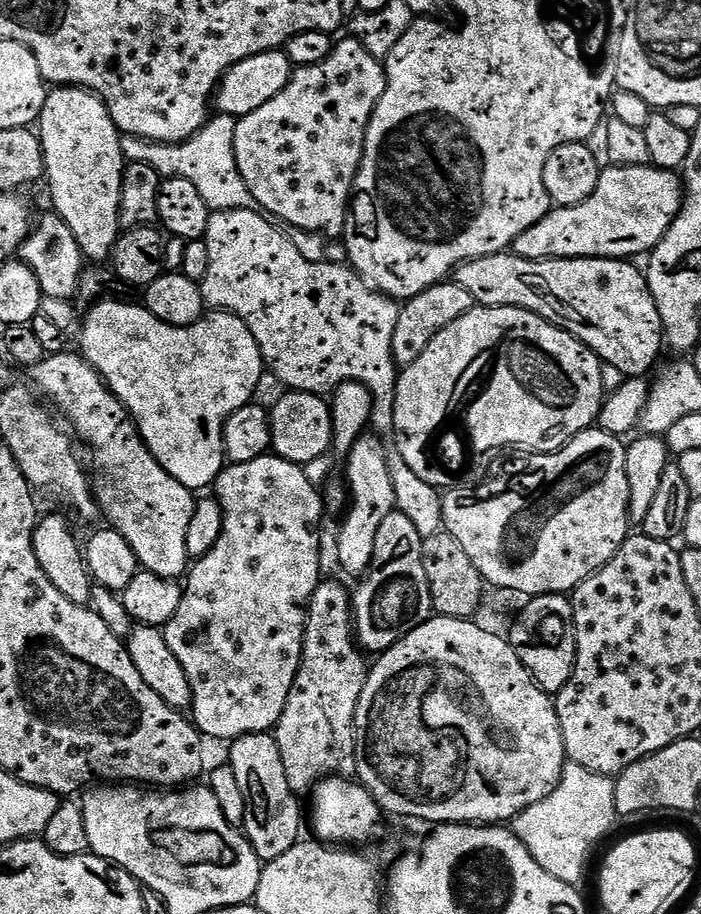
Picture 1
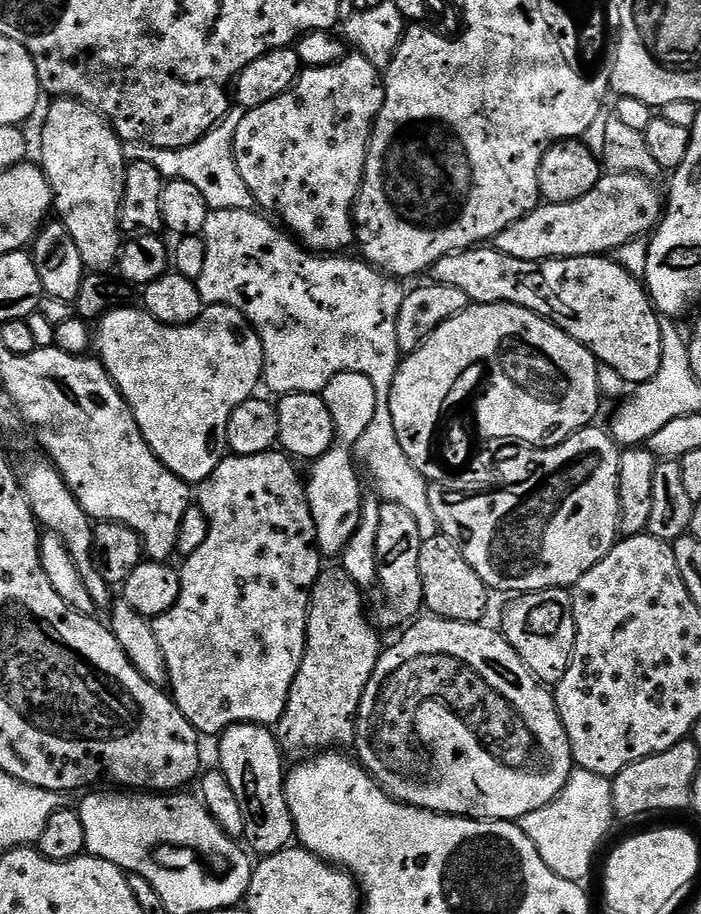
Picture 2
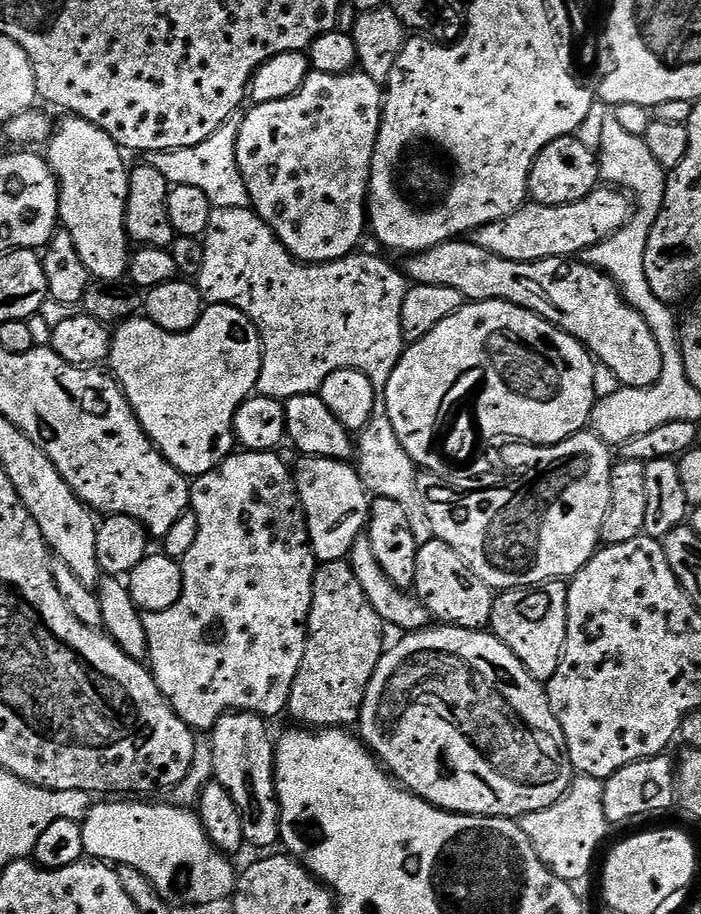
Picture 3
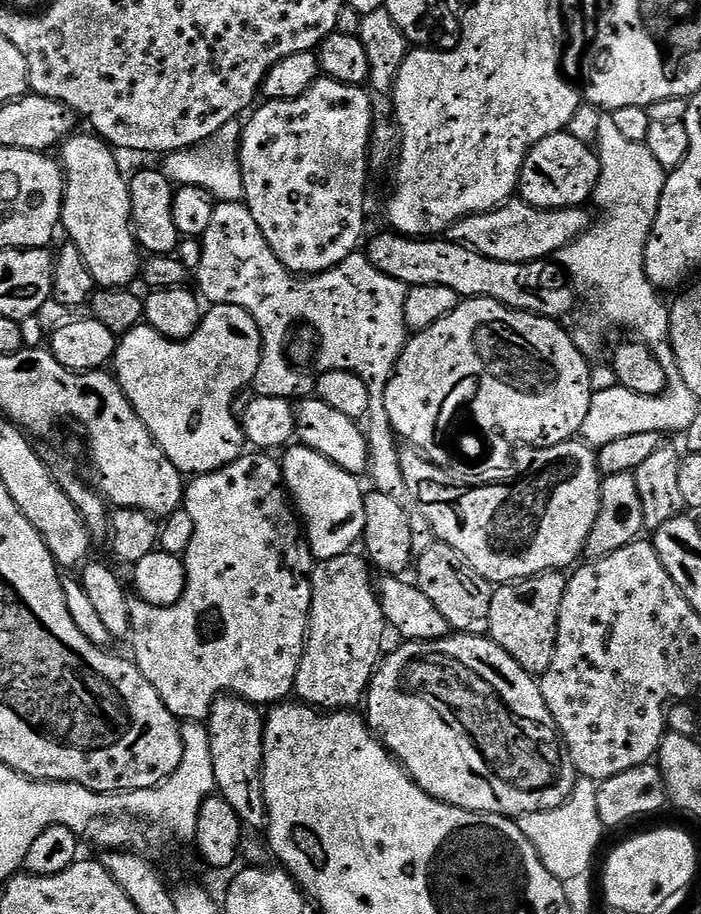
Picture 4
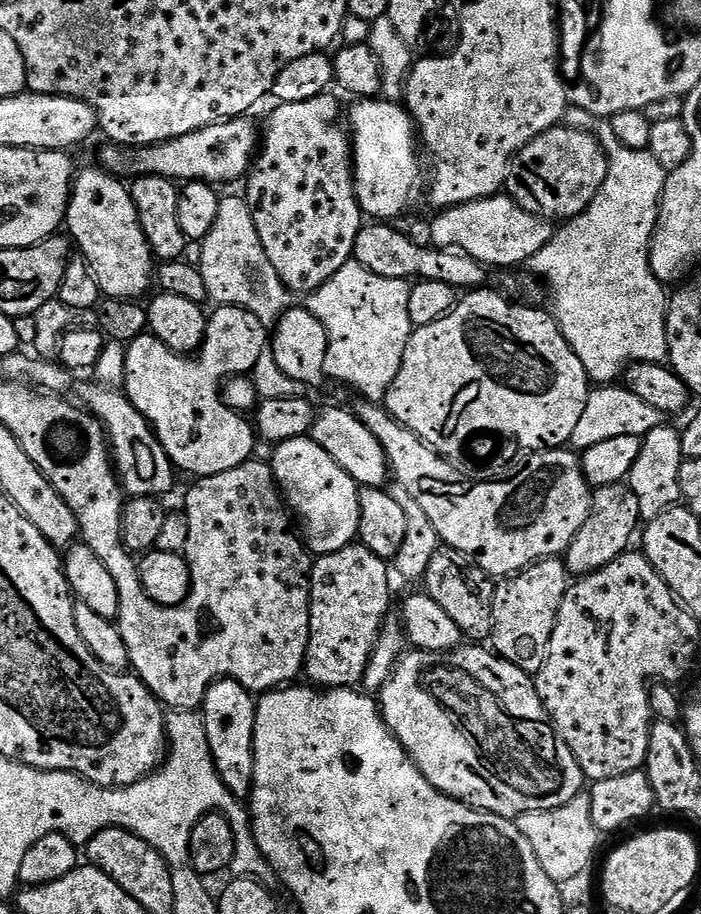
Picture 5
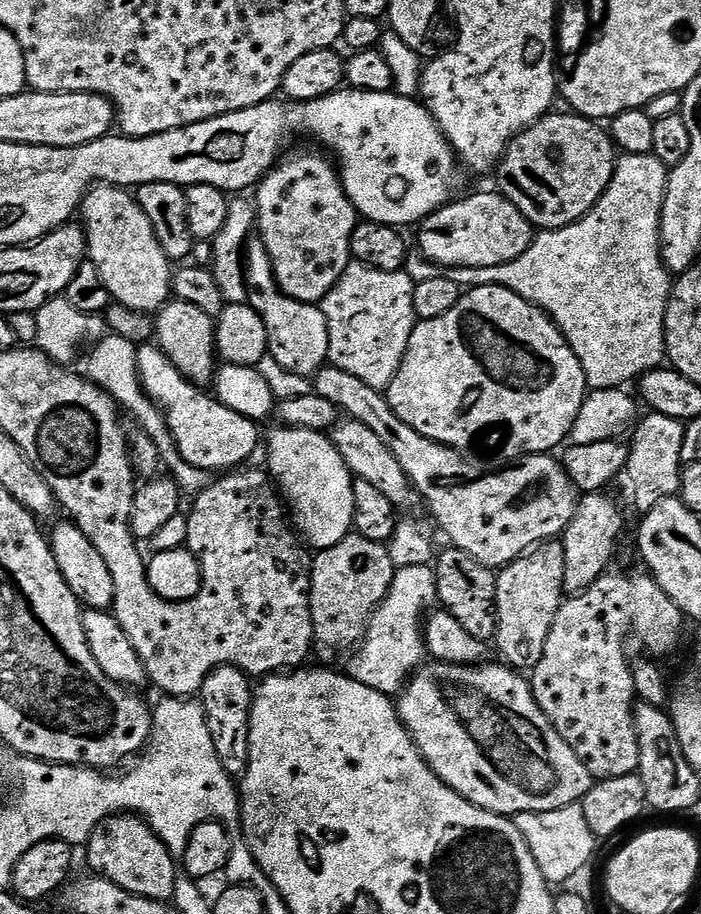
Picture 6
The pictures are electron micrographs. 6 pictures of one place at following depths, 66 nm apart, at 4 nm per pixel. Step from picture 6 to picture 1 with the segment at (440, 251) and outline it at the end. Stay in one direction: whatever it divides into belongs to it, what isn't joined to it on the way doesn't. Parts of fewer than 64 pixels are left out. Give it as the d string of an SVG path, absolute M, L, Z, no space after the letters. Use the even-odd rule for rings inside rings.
M608 166L601 171L598 186L586 202L565 208L553 207L530 230L518 234L511 251L527 260L578 260L603 258L623 260L643 257L662 242L684 204L682 180L665 168Z

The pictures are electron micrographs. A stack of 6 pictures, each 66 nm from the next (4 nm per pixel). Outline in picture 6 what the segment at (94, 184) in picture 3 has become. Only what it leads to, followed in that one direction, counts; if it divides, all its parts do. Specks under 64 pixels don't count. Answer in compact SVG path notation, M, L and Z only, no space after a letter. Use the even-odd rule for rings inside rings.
M97 184L84 195L82 216L83 212L82 227L88 238L87 259L98 270L98 274L102 274L106 290L111 294L113 301L138 312L149 314L159 312L173 295L174 264L162 250L154 234L154 226L150 226L150 218L146 218L135 195L112 184Z

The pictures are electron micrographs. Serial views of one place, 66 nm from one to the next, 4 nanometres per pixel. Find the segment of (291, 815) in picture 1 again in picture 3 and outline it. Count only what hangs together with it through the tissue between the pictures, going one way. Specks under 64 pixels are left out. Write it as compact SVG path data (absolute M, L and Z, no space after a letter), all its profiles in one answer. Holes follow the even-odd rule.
M228 712L222 718L218 718L218 722L214 725L210 733L212 741L212 775L215 783L221 784L222 787L230 794L230 798L234 798L234 802L238 806L238 814L242 814L242 830L244 831L244 839L249 845L253 844L256 848L268 848L264 850L272 850L280 844L280 803L276 797L276 749L274 747L274 736L268 733L265 717L257 716L255 712Z

